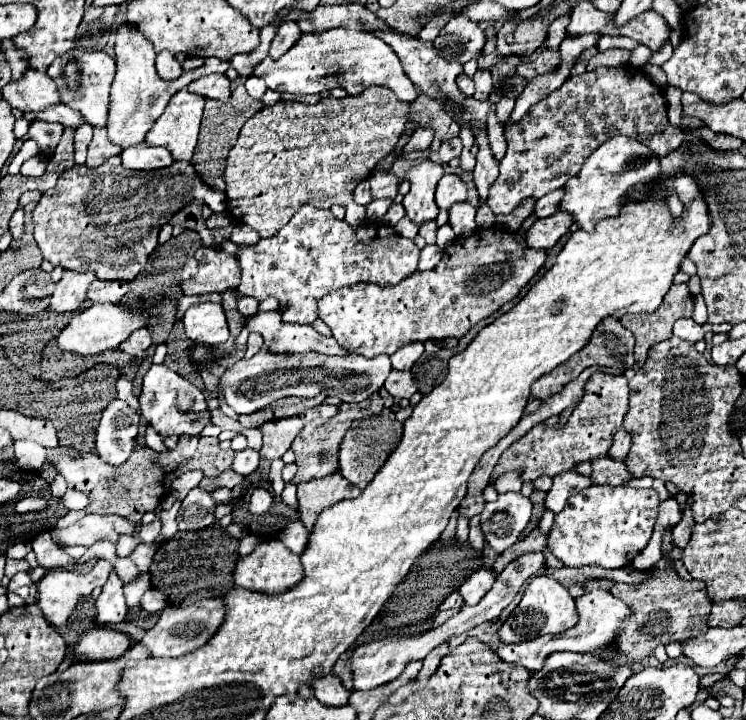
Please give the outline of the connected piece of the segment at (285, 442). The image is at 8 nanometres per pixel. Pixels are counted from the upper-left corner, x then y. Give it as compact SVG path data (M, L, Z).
M289 417L279 421L265 423L263 429L263 449L259 455L263 459L279 459L283 453L291 447L297 433L305 427L305 421L301 417Z

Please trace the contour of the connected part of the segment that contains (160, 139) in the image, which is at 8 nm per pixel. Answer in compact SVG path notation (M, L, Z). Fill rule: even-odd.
M181 89L171 97L165 113L155 121L145 143L153 147L167 147L175 161L189 161L197 145L203 107L205 97Z

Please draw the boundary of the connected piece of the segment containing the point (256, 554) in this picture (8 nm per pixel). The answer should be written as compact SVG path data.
M263 541L255 547L255 551L247 557L241 557L237 561L235 569L235 587L243 587L249 591L259 591L267 595L279 595L299 585L303 579L303 565L299 561L299 555L291 553L281 541Z

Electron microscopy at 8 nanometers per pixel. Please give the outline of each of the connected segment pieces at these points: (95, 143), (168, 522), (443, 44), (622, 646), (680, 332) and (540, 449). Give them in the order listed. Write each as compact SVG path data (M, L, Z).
M95 127L93 129L93 139L89 143L89 153L87 153L87 167L99 167L103 165L109 157L119 155L121 149L117 149L117 145L111 145L111 141L107 139L105 127Z
M177 499L169 511L161 511L163 529L161 529L161 537L155 541L155 545L163 545L165 541L169 541L169 539L171 539L171 537L173 537L173 535L179 531L179 527L177 527L177 521L175 521L175 517L177 517L177 511L179 511L179 505L181 505L181 501Z
M453 17L433 41L433 47L445 61L467 63L485 45L485 33L465 17Z
M653 569L653 571L647 573L647 577L649 579L645 583L641 583L641 585L615 583L615 587L611 589L611 593L615 597L623 599L633 609L633 617L629 617L629 621L625 621L625 629L621 631L621 641L617 641L617 653L623 655L629 663L641 661L643 657L651 655L657 645L669 645L673 641L685 641L685 639L697 637L697 635L701 635L701 633L705 633L709 629L707 619L709 619L709 613L711 613L711 601L707 599L705 585L683 581L675 571Z
M681 319L681 321L675 321L673 325L673 333L689 343L697 343L703 339L703 329L701 325L697 325L693 319Z
M593 373L585 385L585 395L581 403L571 413L565 425L547 425L537 423L525 437L515 441L499 459L491 473L491 483L503 477L509 471L517 471L523 481L535 481L541 475L555 477L563 471L573 471L575 465L583 461L599 459L613 445L613 435L621 429L621 421L627 413L629 387L625 375L607 375Z

